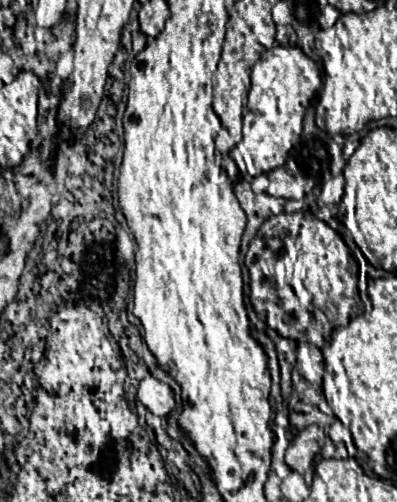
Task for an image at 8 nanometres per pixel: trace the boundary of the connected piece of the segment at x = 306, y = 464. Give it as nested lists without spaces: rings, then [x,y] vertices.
[[[306,426],[288,446],[286,450],[286,464],[298,472],[304,474],[308,468],[312,468],[316,454],[322,448],[322,430],[318,426]]]

